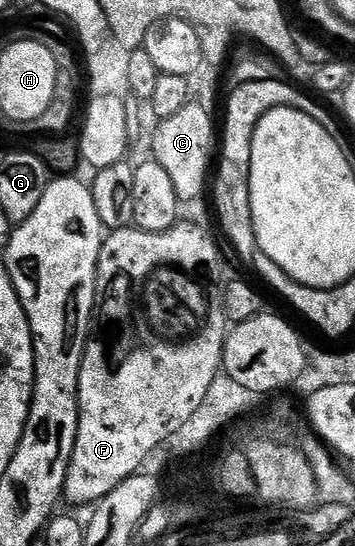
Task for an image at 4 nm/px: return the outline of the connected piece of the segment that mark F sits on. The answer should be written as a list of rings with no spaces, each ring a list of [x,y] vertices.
[[[180,221],[175,226],[164,231],[142,231],[140,227],[122,227],[119,231],[110,232],[103,240],[103,248],[99,254],[97,277],[95,278],[95,313],[93,326],[87,336],[87,347],[83,351],[83,364],[79,378],[79,428],[77,441],[73,449],[73,457],[69,461],[69,469],[65,477],[63,493],[66,502],[88,503],[94,505],[99,500],[121,485],[123,479],[138,472],[141,461],[145,461],[156,445],[161,445],[169,433],[177,433],[189,417],[193,417],[197,405],[205,401],[205,393],[209,393],[209,385],[221,373],[223,365],[223,346],[227,340],[229,320],[227,307],[223,303],[223,288],[225,274],[223,275],[223,259],[219,256],[219,247],[195,223]]]

